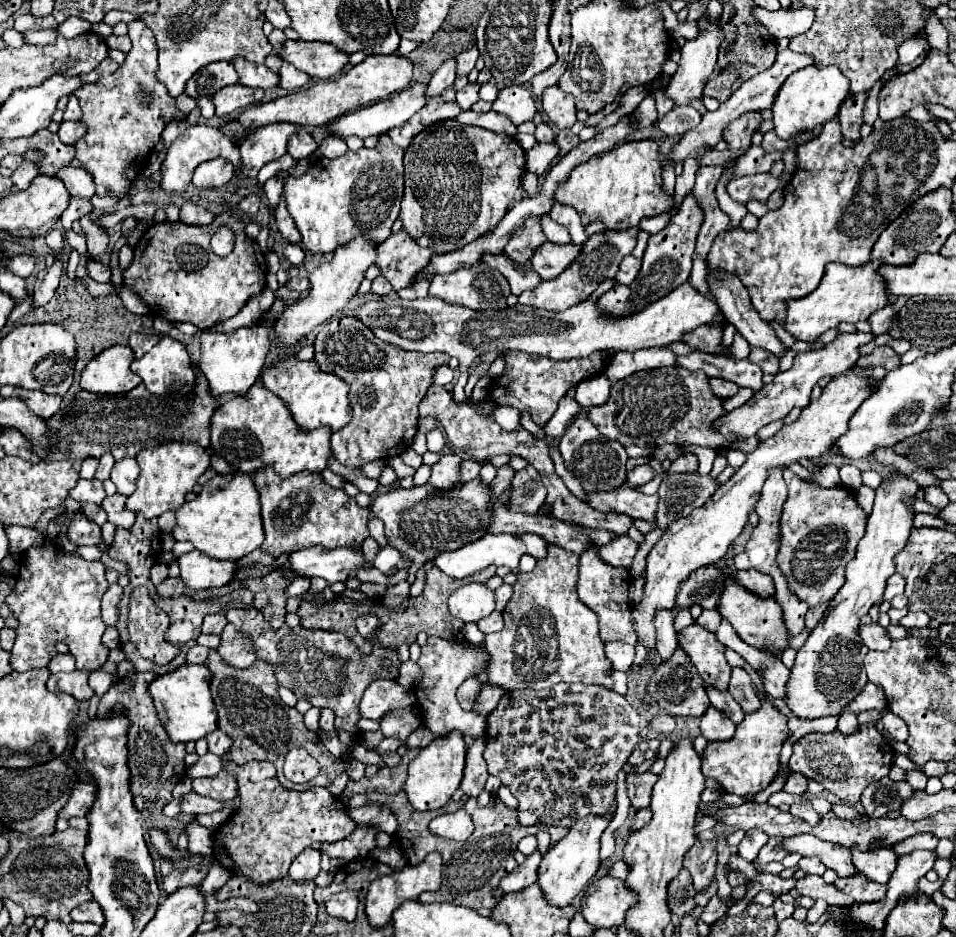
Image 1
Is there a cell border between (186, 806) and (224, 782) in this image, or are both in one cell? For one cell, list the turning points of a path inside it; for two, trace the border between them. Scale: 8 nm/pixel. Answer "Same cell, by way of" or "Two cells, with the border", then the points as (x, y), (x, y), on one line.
Two cells, with the border (190, 789), (192, 789), (198, 795), (203, 795), (204, 797), (211, 797), (216, 801), (223, 802)

